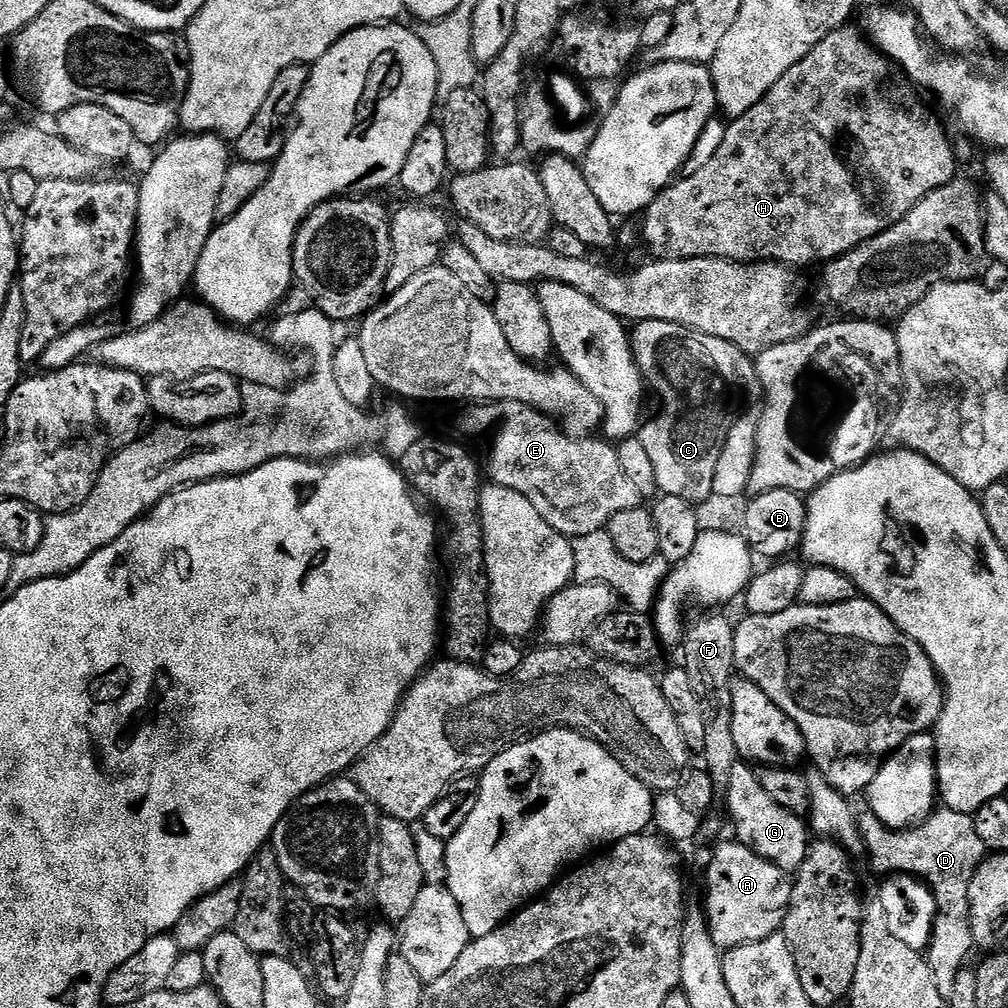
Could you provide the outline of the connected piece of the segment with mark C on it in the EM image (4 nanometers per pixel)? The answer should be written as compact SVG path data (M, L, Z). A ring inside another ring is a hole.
M641 320L631 329L630 339L632 342L632 353L636 359L636 365L640 367L640 372L644 376L645 385L647 385L651 391L652 388L656 391L656 396L660 399L661 404L660 413L658 413L657 416L649 422L649 424L647 421L647 423L645 423L638 432L638 438L642 442L642 446L646 446L650 462L654 465L656 487L661 493L663 493L663 495L673 496L674 498L682 498L686 502L699 505L712 495L712 487L714 486L714 469L718 466L718 457L722 454L722 446L726 446L726 438L732 429L731 423L734 419L734 413L732 413L732 403L735 402L736 391L740 388L740 367L746 363L746 357L744 353L738 350L738 346L734 346L722 338L707 336L706 334L695 332L689 328L683 328L681 324L675 324L674 322Z

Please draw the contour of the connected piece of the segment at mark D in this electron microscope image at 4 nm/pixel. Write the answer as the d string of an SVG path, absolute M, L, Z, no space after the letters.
M937 807L915 828L887 828L871 810L858 820L860 837L864 839L866 856L881 874L904 872L916 876L927 884L936 899L936 923L926 959L932 968L936 984L942 990L950 990L954 978L965 967L967 958L974 952L970 934L970 882L986 855L982 838L974 830L972 816L967 812Z

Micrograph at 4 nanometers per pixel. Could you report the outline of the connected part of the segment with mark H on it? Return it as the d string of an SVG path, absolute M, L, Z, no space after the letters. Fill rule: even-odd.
M852 27L839 28L826 38L822 38L822 42L818 42L818 46L814 46L814 50L806 54L802 62L790 66L790 70L786 70L786 74L778 78L778 82L753 108L746 110L746 114L735 117L728 124L726 134L722 138L722 146L718 146L718 154L710 158L707 166L702 166L702 170L694 174L677 179L663 192L658 193L642 216L644 240L648 243L653 257L662 260L681 260L713 256L723 260L734 260L738 264L775 262L789 266L808 264L811 260L820 260L819 262L837 260L850 250L862 246L870 238L890 230L890 226L906 218L906 214L910 214L910 210L914 210L914 206L918 206L918 202L922 202L926 194L957 179L956 152L943 130L922 109L908 109L898 97L887 96L883 92L885 61L881 53L866 39L865 33L859 27L858 29Z

